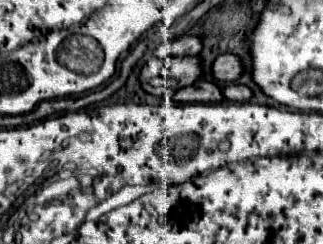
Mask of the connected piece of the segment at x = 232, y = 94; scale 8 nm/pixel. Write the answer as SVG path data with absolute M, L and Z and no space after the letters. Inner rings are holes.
M226 84L226 86L222 88L222 94L224 94L224 98L230 100L230 102L248 102L248 100L252 98L250 88L240 86L240 84Z

